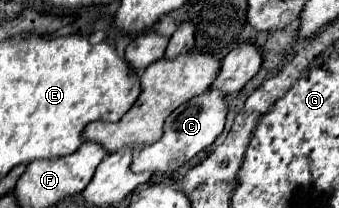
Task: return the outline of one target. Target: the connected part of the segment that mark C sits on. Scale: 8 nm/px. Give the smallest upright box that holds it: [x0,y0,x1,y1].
[133,89,229,173]

